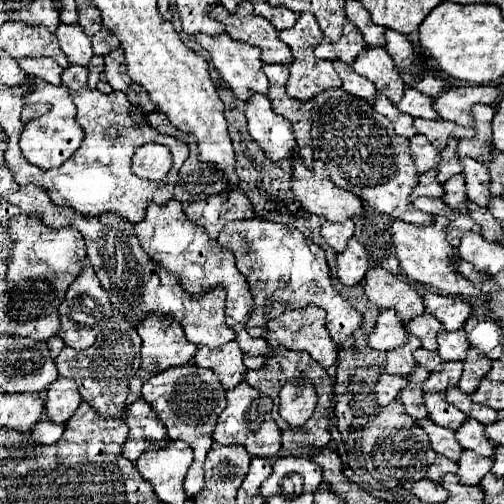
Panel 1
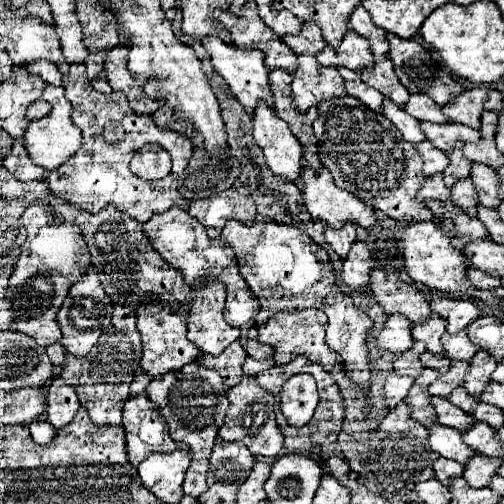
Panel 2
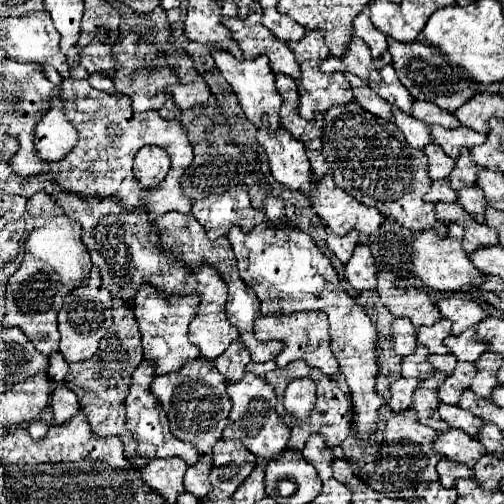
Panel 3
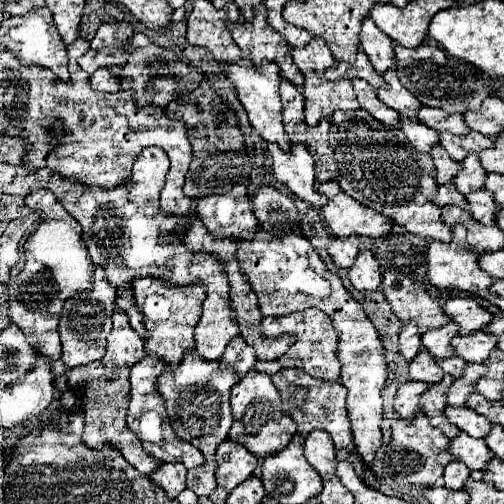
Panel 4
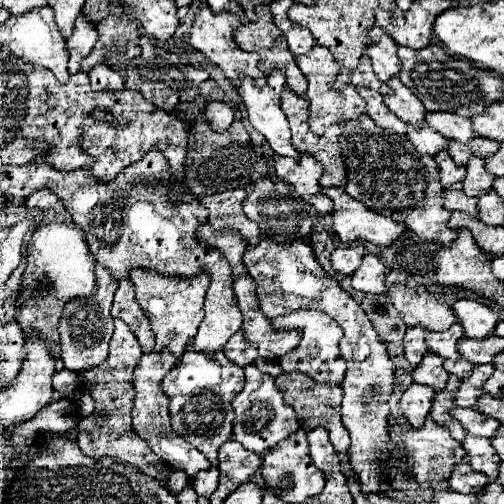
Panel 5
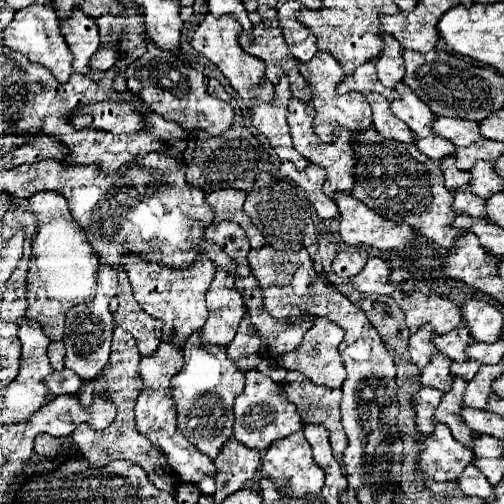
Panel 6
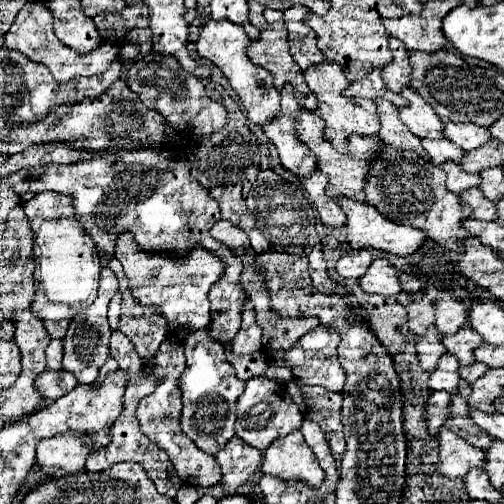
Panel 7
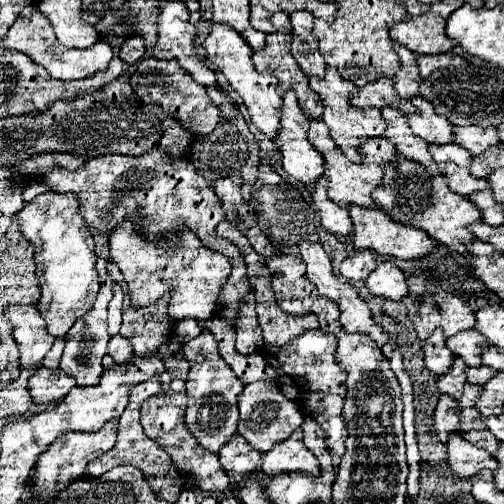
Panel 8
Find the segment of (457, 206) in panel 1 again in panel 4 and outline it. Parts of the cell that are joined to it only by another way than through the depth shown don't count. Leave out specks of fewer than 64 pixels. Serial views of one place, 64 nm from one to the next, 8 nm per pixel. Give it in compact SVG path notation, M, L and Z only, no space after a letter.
M476 190L476 192L470 192L468 196L464 196L468 200L468 206L470 206L470 214L482 222L484 226L490 226L492 220L494 220L494 214L498 212L498 206L494 204L492 200L492 194L486 192L486 190Z

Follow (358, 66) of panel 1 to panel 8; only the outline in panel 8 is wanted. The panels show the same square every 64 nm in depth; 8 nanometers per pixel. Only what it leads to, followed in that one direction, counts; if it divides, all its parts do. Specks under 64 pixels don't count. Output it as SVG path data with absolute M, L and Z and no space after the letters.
M412 96L410 100L416 108L414 114L408 114L408 126L412 128L412 132L432 144L448 144L452 142L452 124L438 116L432 108L432 104L428 100L424 100L422 96Z

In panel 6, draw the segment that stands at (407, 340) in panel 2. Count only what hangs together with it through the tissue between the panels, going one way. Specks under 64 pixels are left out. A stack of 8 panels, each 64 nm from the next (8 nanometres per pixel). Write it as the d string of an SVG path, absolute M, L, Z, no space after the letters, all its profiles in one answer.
M422 326L420 330L412 332L410 338L408 338L408 354L410 354L410 360L424 368L424 364L430 362L430 358L436 354L436 348L432 344L432 328L430 326Z

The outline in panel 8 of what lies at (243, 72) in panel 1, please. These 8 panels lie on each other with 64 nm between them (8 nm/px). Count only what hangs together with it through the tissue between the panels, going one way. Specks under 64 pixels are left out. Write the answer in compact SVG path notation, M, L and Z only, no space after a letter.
M292 88L284 96L280 122L282 122L282 128L278 130L274 142L276 142L278 150L282 152L282 166L292 178L296 178L296 180L304 182L308 188L312 188L314 180L318 176L322 176L324 160L306 138L308 118L300 110Z

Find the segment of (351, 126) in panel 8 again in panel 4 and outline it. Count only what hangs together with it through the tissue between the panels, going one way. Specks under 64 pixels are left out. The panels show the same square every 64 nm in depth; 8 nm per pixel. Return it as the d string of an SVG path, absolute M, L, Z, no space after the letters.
M314 36L304 48L292 48L292 56L294 56L296 66L304 74L302 92L304 92L304 118L306 118L308 126L314 126L318 120L332 116L334 110L356 110L356 108L360 108L356 94L352 90L352 84L348 80L330 82L324 78L324 70L334 66L336 60L332 58L328 44L324 44L324 40L320 40L320 36Z

